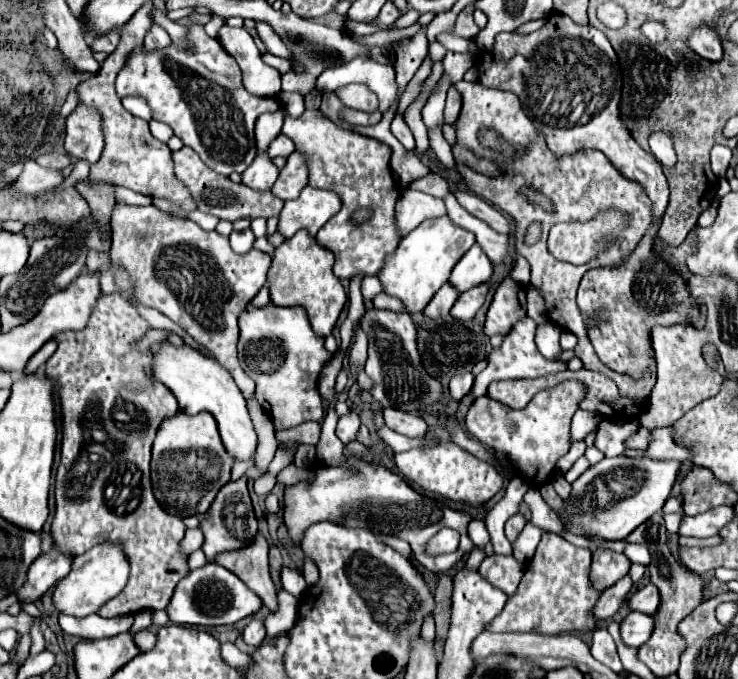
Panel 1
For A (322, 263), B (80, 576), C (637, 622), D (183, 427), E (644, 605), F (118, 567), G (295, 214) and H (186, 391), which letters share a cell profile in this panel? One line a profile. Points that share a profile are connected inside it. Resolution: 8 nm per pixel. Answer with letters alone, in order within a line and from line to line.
A
B F
C
D
E
G
H

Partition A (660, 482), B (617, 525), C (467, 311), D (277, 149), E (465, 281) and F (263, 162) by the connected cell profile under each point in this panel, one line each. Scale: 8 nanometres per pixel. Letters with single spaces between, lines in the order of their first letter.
A B
C
D
E
F

